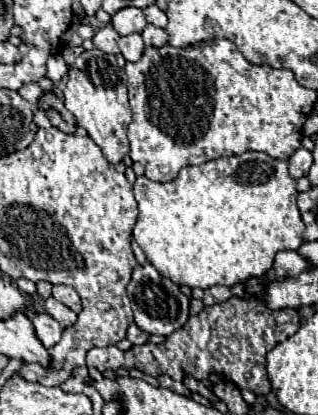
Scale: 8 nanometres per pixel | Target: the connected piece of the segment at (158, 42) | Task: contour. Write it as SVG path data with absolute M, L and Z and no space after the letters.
M147 24L141 32L145 46L165 46L167 44L167 32L163 28L157 28L153 24Z

